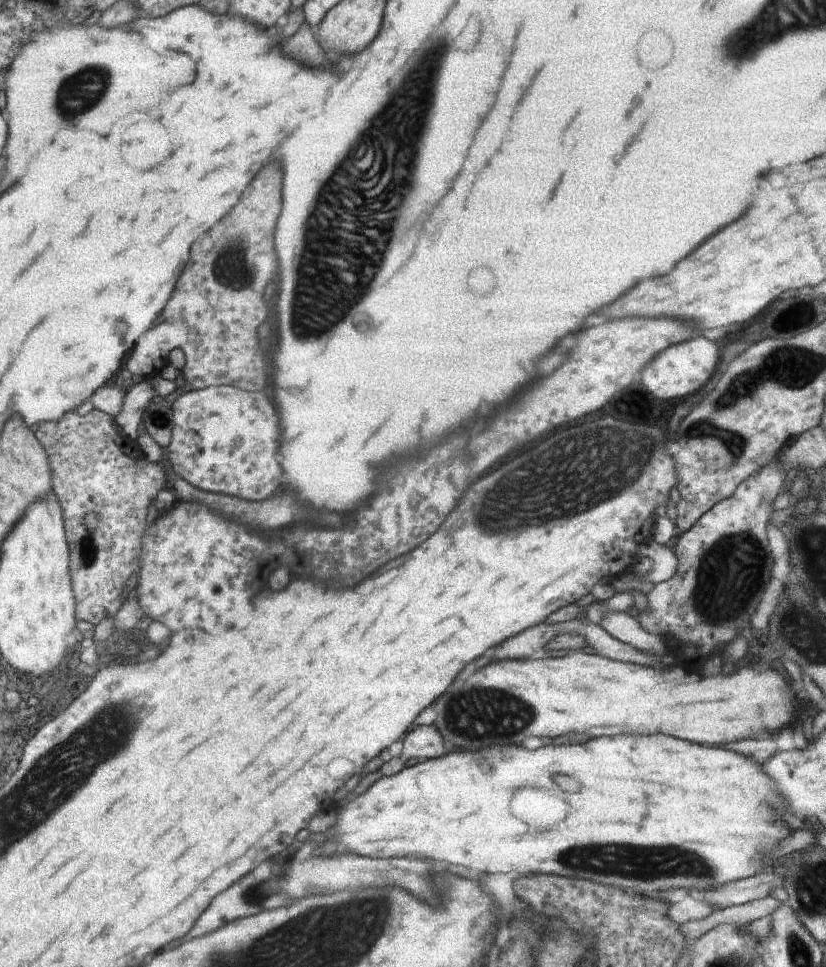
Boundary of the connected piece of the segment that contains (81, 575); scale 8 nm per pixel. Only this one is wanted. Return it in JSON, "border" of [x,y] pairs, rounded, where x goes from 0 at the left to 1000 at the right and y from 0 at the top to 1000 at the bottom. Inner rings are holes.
{"border":[[[117,422],[98,430],[85,425],[73,434],[46,438],[45,453],[59,469],[64,490],[64,507],[73,520],[79,548],[82,551],[86,567],[85,589],[88,610],[92,618],[93,640],[110,643],[115,647],[123,639],[137,638],[148,629],[157,613],[163,612],[166,599],[155,602],[168,587],[165,575],[169,575],[172,552],[177,545],[179,523],[188,517],[191,509],[200,506],[205,494],[202,482],[197,479],[182,478],[172,472],[172,465],[162,465],[162,459],[153,459],[144,448],[138,430]],[[107,529],[115,529],[121,535],[122,544],[109,550],[100,543],[100,536]]]}

